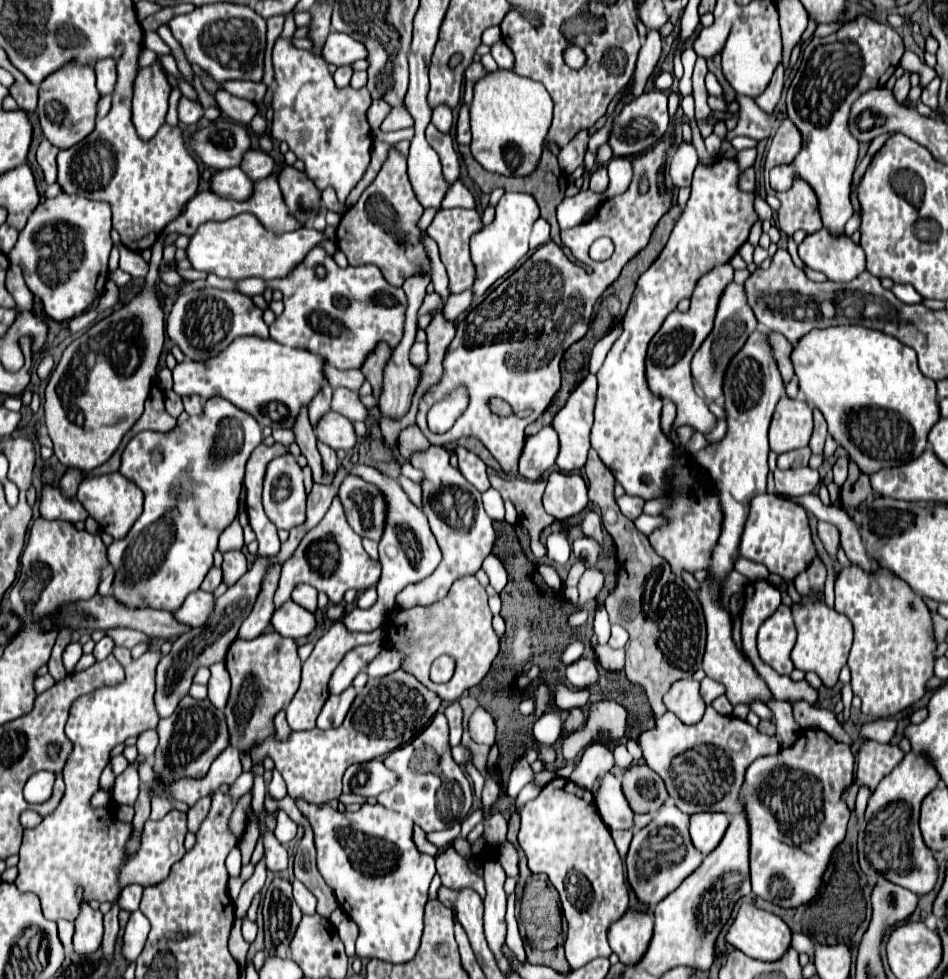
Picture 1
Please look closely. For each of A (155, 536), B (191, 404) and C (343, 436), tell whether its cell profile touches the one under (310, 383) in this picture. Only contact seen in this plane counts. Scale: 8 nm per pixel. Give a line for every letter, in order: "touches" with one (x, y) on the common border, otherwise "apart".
A: touches (237, 407)
B: touches (194, 394)
C: apart

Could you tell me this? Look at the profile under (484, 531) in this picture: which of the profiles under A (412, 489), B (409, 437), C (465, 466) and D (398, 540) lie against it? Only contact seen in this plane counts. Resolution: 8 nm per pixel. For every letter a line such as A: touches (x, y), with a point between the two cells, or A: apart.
A: touches (421, 496)
B: touches (420, 452)
C: touches (468, 480)
D: touches (434, 569)

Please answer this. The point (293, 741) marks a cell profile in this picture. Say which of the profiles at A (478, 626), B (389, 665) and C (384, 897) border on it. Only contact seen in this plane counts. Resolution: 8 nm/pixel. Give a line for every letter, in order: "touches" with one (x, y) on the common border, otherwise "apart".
A: touches (422, 683)
B: touches (386, 674)
C: touches (313, 804)

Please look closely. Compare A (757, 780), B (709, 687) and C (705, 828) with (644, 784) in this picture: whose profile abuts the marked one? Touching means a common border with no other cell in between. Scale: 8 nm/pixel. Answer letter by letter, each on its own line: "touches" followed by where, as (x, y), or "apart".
A: apart
B: apart
C: apart

